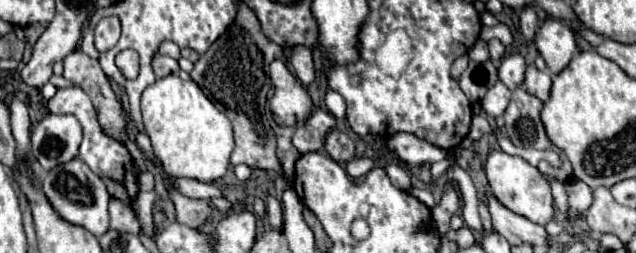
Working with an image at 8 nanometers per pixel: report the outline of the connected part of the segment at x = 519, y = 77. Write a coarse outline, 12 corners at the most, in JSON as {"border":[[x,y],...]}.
{"border":[[522,55],[500,61],[498,77],[510,91],[524,83]]}

